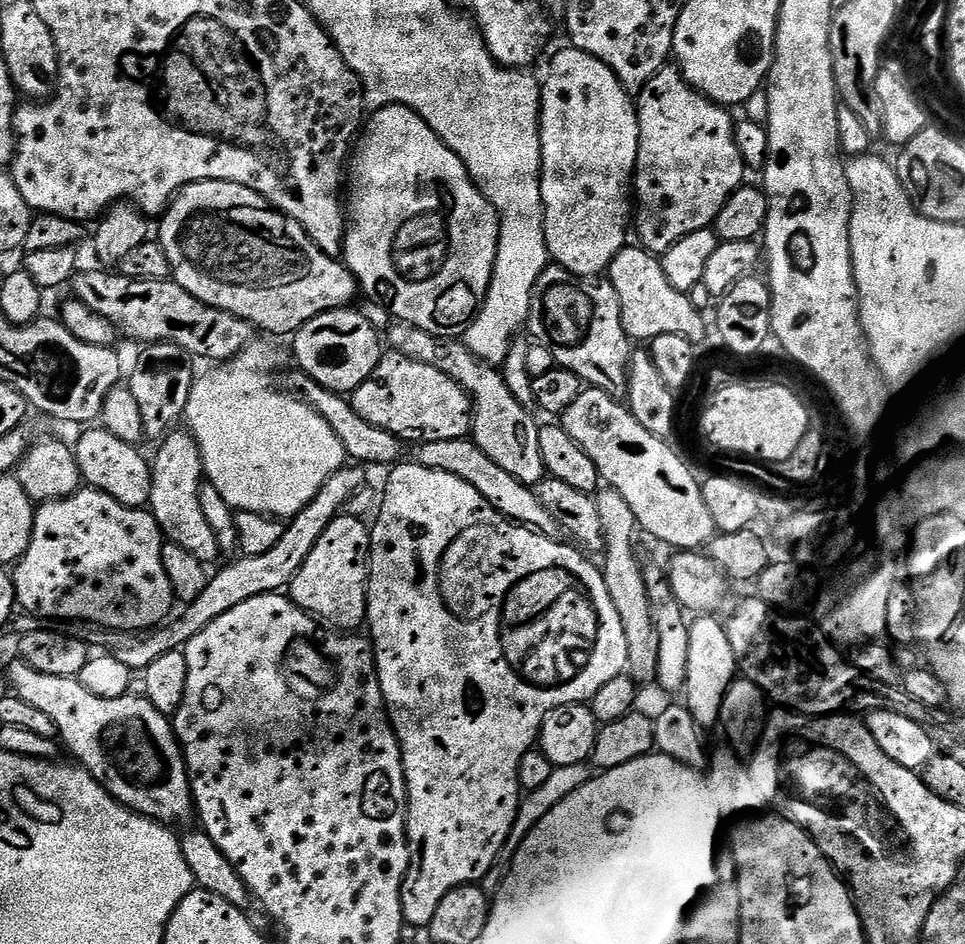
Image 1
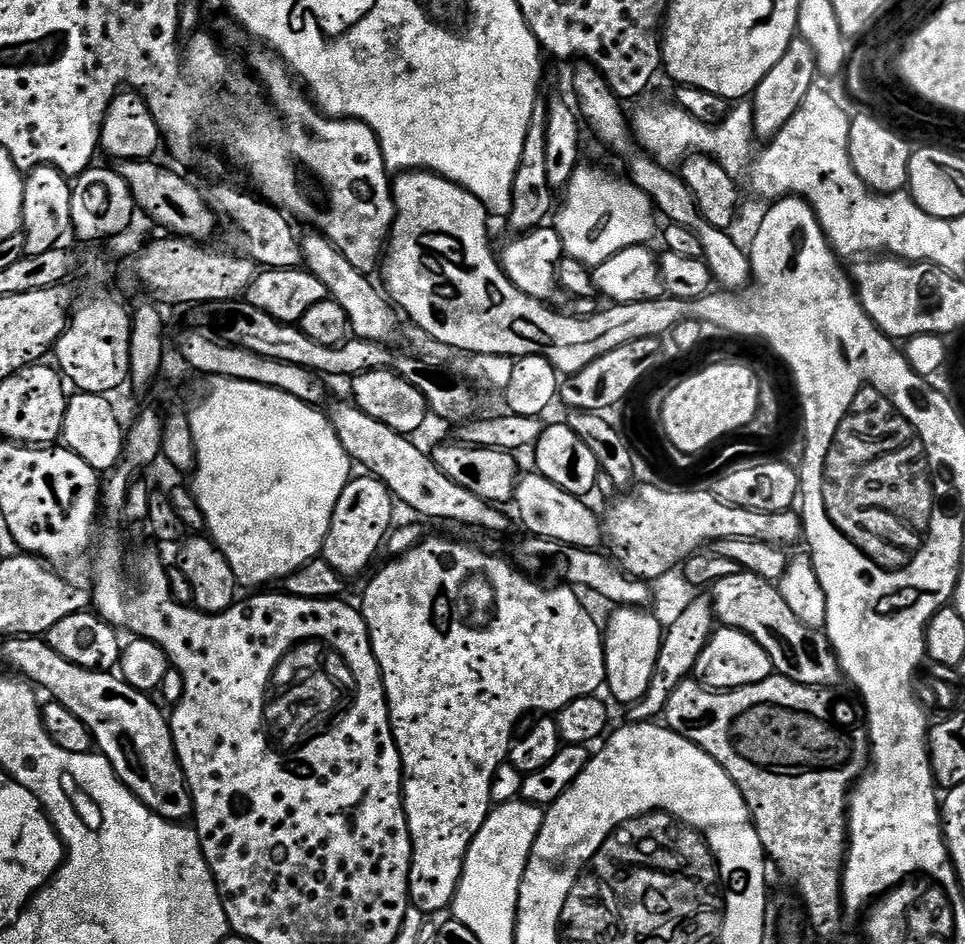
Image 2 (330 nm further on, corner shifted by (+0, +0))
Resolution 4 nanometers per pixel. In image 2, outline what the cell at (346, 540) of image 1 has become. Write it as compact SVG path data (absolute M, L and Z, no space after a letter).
M371 474L360 475L349 480L348 485L342 490L342 498L338 498L338 506L334 506L334 518L330 522L330 530L326 534L326 542L322 553L322 559L330 562L330 566L334 566L334 570L345 578L356 576L359 572L364 572L371 566L376 551L379 548L381 551L382 545L394 524L394 521L392 521L392 504L394 505L392 493L375 476Z

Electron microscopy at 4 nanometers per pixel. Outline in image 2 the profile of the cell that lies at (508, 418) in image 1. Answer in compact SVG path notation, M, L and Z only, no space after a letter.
M312 230L309 233L308 237L304 236L300 240L303 267L314 273L318 282L322 282L322 286L326 286L333 302L342 306L342 310L346 310L351 335L361 340L391 341L391 336L396 332L398 312L390 303L387 295L379 287L376 289L368 281L371 279L365 273L354 270L354 266L350 266L350 261L346 259L346 254L339 252L321 232Z

